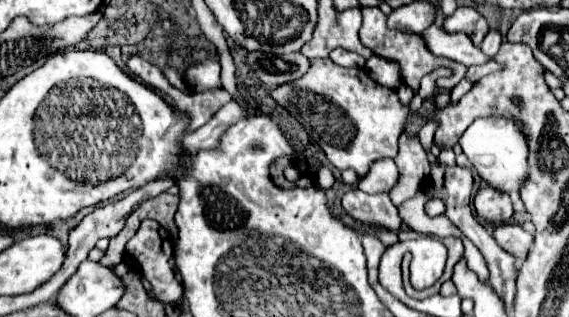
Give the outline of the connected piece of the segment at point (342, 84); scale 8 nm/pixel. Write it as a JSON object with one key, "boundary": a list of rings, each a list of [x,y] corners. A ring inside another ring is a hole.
{"boundary":[[[330,57],[312,59],[310,71],[300,81],[294,81],[294,85],[280,85],[276,89],[270,89],[270,95],[304,125],[312,141],[322,147],[328,161],[340,171],[354,169],[360,173],[360,177],[364,177],[370,171],[370,165],[374,161],[394,159],[398,155],[398,135],[402,131],[402,123],[406,121],[410,109],[398,99],[396,91],[374,83],[364,69],[360,71],[360,69],[340,67]],[[296,87],[310,91],[314,95],[324,95],[324,97],[296,97]]]}

